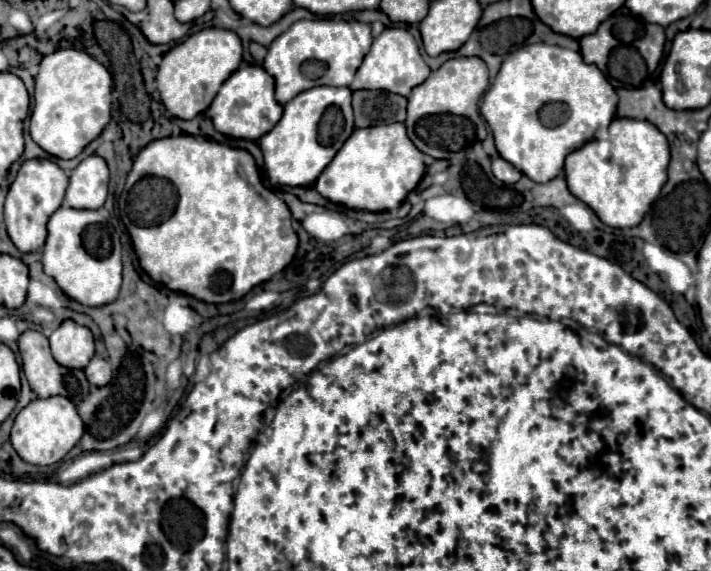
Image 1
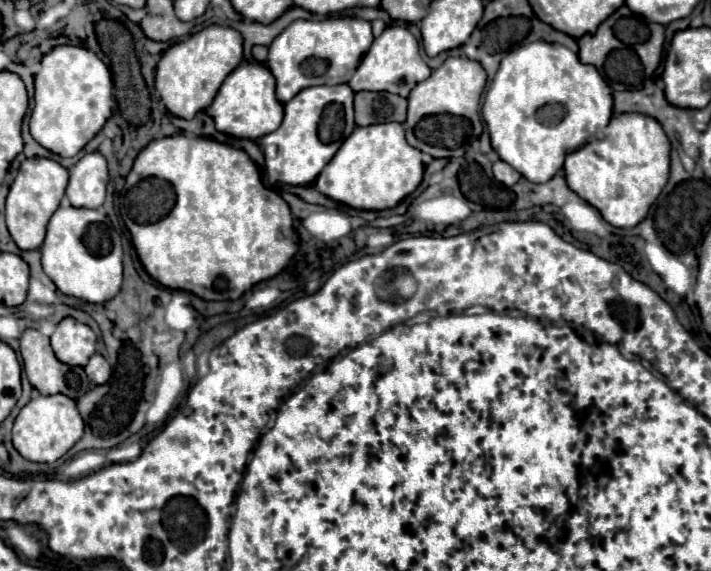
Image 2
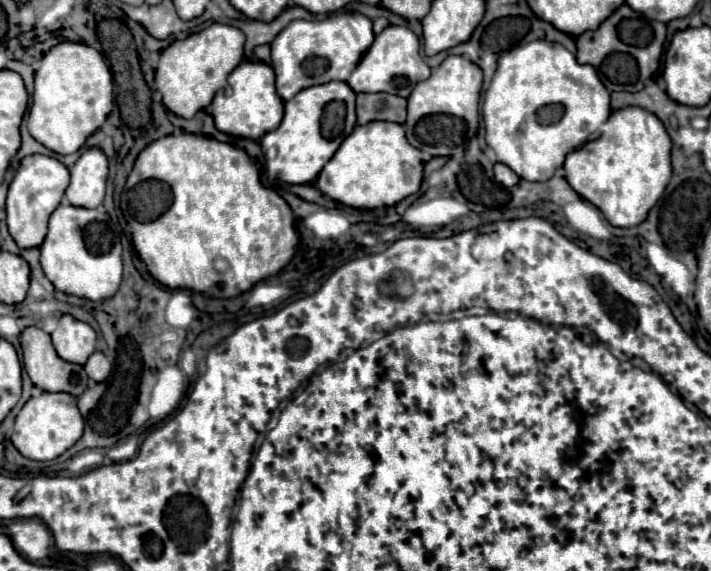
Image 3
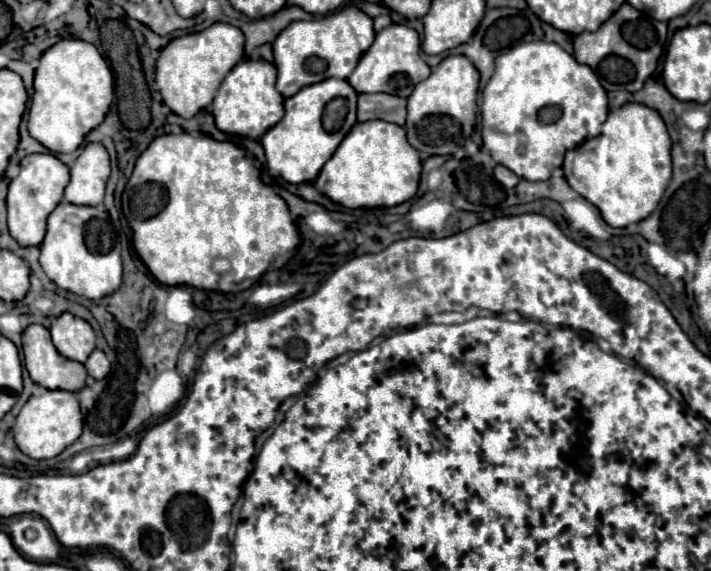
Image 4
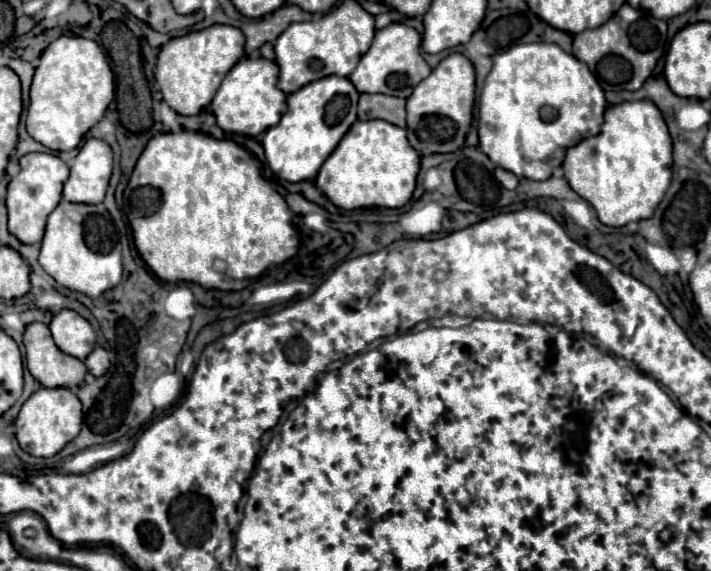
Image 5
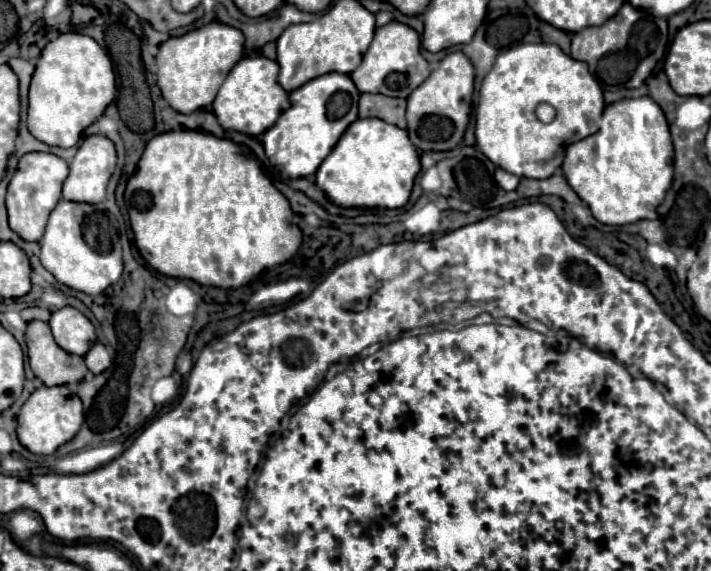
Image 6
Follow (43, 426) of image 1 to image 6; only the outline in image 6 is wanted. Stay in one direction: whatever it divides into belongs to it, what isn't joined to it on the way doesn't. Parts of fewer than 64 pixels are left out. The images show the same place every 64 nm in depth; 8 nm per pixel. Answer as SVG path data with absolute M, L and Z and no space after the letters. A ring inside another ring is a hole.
M40 386L24 402L18 412L18 440L34 454L52 454L58 446L72 440L84 422L84 410L80 398L70 392L68 386Z

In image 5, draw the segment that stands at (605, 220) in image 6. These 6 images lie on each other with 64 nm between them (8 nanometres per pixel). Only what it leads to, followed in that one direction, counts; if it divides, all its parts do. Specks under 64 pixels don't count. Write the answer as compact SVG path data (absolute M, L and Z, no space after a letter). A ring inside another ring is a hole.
M636 100L636 102L622 102L616 106L608 106L600 134L584 138L580 144L568 148L562 170L566 172L566 180L570 182L570 188L582 198L588 196L588 202L594 206L596 216L602 224L626 226L628 222L652 218L672 178L672 138L668 134L662 112L650 100Z

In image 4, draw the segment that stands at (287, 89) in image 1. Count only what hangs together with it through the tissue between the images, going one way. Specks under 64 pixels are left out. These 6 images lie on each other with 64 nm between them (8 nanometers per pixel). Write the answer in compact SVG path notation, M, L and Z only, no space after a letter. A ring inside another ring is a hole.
M346 6L338 12L326 14L320 20L292 22L280 32L274 46L274 64L278 68L278 92L288 98L300 88L322 82L326 78L348 78L356 68L360 56L374 42L372 18L356 6Z

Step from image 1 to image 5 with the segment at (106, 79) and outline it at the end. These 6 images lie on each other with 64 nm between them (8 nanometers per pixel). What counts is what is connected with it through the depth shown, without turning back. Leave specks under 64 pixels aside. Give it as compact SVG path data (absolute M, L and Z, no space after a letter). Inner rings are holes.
M60 36L54 40L40 56L40 64L36 66L36 74L30 86L30 106L26 128L28 134L50 150L72 150L80 144L82 136L102 120L108 104L114 100L114 74L110 62L102 48L88 38L80 36Z

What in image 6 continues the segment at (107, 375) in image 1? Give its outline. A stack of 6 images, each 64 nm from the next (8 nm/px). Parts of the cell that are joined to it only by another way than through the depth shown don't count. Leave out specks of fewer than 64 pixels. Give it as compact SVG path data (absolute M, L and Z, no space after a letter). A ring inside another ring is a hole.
M96 342L88 350L88 354L84 356L84 360L86 360L86 366L90 368L90 372L94 372L94 374L104 372L112 364L112 358L110 358L110 354L108 354L108 350L106 350L106 346L102 342Z

